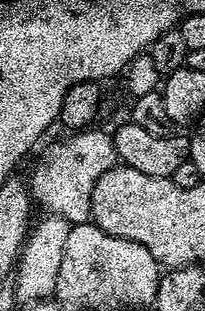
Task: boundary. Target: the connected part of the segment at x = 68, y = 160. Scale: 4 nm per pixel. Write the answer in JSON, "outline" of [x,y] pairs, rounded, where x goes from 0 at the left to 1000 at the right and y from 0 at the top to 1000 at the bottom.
{"outline":[[[478,415],[376,421],[244,466],[137,569],[151,640],[190,653],[220,685],[293,691],[346,723],[434,711],[449,605],[468,579],[571,524],[551,441]]]}

